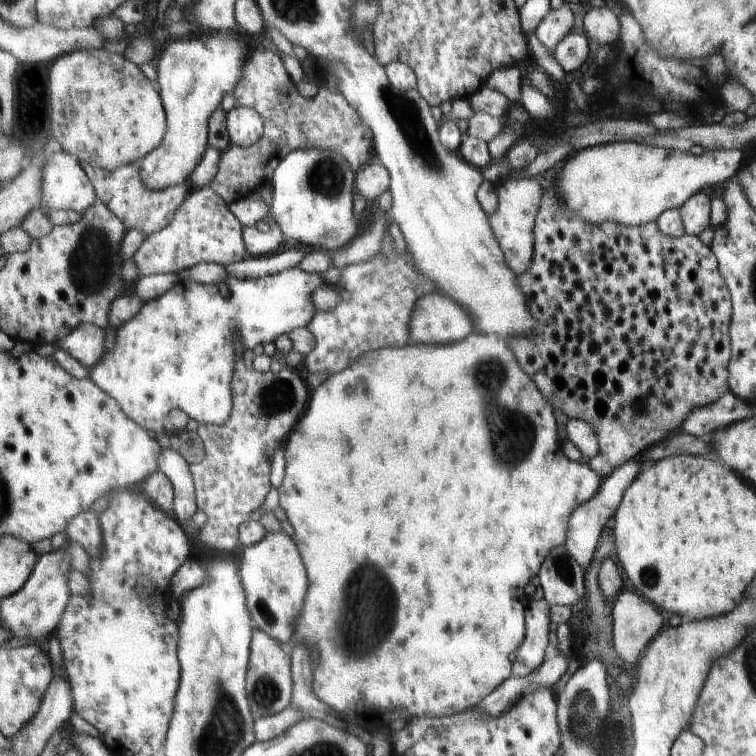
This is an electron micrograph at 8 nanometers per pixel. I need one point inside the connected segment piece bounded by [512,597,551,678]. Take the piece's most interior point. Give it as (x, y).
(532, 653)

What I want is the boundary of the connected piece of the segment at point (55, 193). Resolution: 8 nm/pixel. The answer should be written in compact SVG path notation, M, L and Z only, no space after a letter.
M43 152L47 159L43 168L43 193L42 208L50 216L53 211L67 210L81 212L84 214L92 205L99 200L95 184L89 177L87 170L83 167L77 155L62 152Z

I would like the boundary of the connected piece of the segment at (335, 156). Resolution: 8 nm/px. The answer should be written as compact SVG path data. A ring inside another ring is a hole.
M332 149L292 151L278 164L270 187L270 222L281 228L287 240L305 244L306 249L340 250L358 232L354 218L354 174L347 159Z

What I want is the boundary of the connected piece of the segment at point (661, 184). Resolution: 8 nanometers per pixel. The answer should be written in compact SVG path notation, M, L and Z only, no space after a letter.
M634 141L596 145L576 151L573 157L565 162L556 177L559 196L565 201L568 213L583 218L586 222L600 225L610 221L627 227L646 225L658 220L668 209L679 209L693 194L714 191L713 186L738 174L742 168L743 153L744 150L731 149L693 155L690 151L651 147Z

